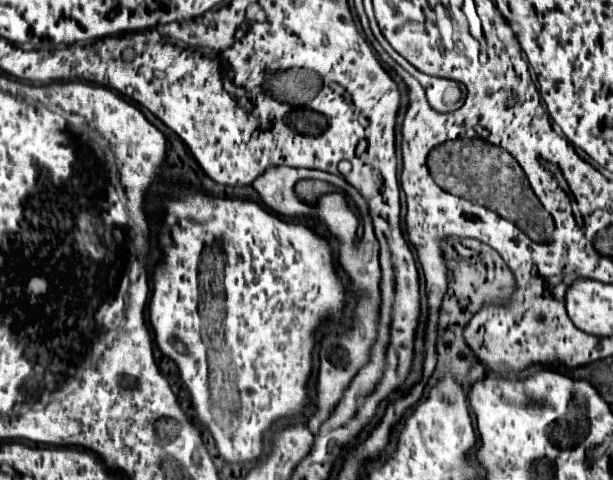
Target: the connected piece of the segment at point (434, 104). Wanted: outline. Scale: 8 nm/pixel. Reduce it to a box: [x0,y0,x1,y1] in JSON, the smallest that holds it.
[405,62,463,112]

